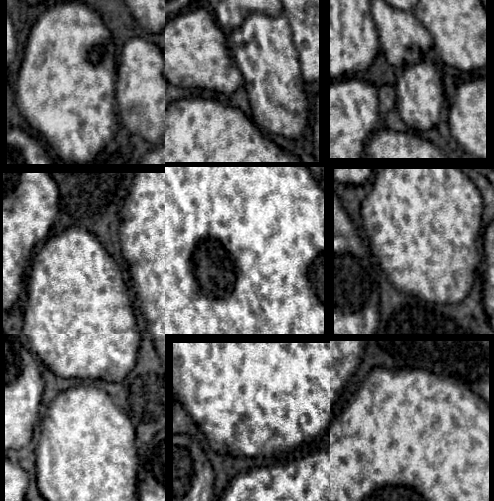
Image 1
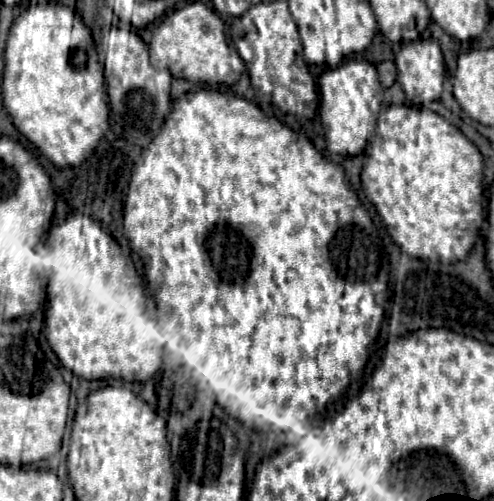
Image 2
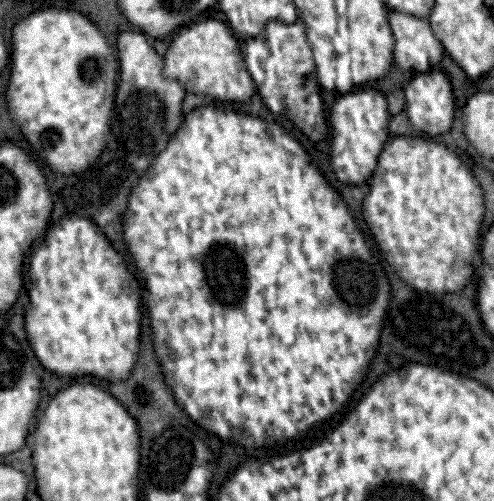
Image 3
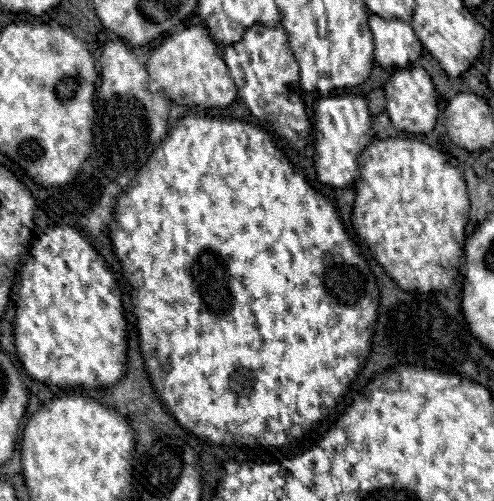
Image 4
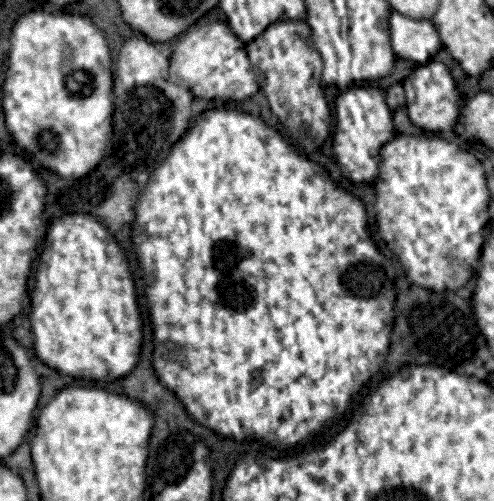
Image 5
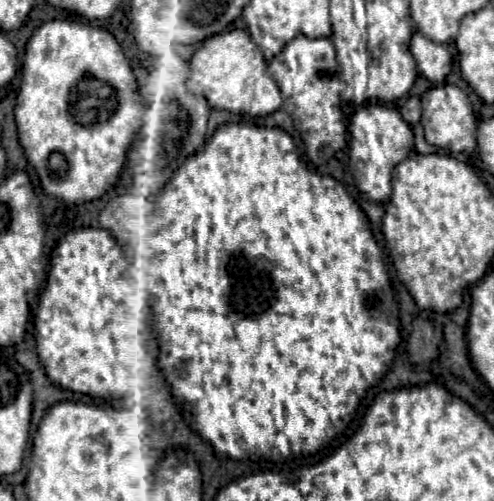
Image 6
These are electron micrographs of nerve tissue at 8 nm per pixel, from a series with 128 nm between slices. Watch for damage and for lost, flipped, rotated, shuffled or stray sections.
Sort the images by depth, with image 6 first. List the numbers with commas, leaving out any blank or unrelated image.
6, 5, 4, 3, 2, 1

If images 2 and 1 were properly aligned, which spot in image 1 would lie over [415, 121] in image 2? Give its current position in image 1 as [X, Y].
[411, 145]

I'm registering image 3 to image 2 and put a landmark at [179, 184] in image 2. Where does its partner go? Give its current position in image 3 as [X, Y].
[178, 197]

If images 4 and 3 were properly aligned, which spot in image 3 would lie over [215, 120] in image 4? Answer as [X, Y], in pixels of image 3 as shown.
[234, 114]

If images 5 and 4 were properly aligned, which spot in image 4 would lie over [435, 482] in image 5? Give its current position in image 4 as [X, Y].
[426, 483]

